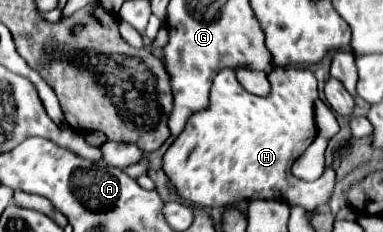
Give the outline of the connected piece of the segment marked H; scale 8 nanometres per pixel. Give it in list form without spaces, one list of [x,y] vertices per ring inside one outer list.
[[[305,67],[276,68],[267,74],[271,85],[269,97],[259,97],[245,91],[235,79],[233,69],[223,69],[213,79],[211,87],[211,105],[205,111],[193,113],[187,119],[183,133],[171,143],[163,155],[163,171],[177,187],[179,195],[187,201],[193,201],[203,207],[227,207],[241,205],[255,199],[283,201],[289,207],[303,207],[307,213],[313,213],[317,207],[331,201],[335,189],[335,169],[327,167],[323,177],[313,183],[299,181],[291,177],[291,163],[313,143],[317,129],[313,121],[313,101],[317,99],[317,79],[313,71]]]

